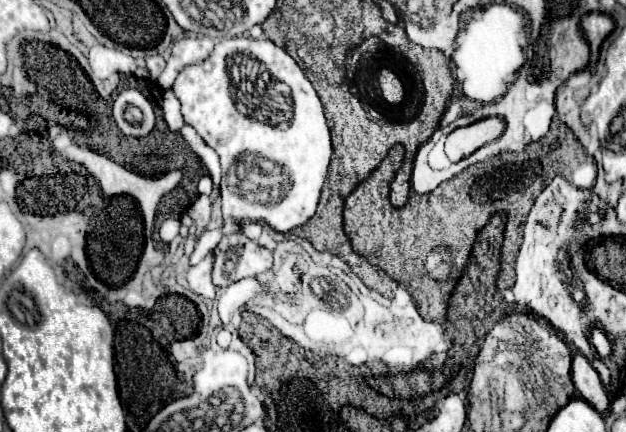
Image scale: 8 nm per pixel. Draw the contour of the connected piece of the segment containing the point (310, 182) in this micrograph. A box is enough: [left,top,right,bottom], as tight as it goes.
[173,37,331,249]

